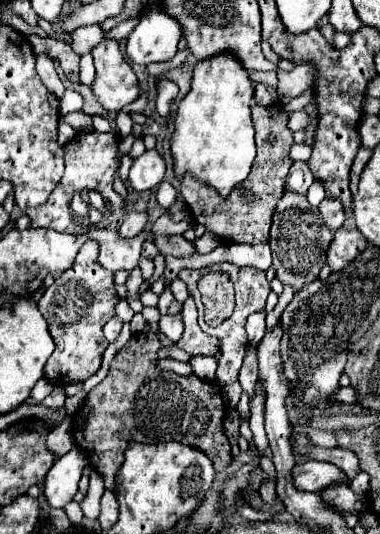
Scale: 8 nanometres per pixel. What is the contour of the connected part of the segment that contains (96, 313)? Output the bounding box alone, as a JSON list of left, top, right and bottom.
[39,242,119,388]

